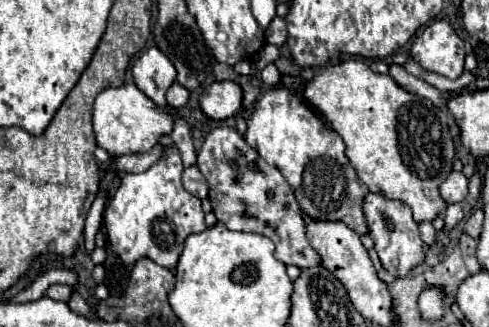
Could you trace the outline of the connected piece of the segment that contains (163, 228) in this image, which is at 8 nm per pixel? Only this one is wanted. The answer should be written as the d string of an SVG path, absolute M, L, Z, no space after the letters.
M170 135L160 137L164 155L144 173L126 173L114 197L104 209L104 229L114 253L120 255L124 263L136 263L142 257L156 261L166 269L174 269L182 253L184 241L192 233L202 233L204 213L200 199L194 199L182 187L182 159Z

